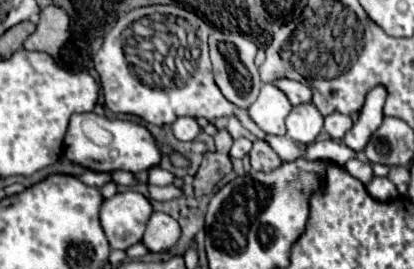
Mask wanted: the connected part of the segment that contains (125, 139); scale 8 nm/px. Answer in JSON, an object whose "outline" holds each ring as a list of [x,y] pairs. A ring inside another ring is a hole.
{"outline":[[[85,112],[85,114],[73,114],[69,120],[69,128],[67,128],[67,136],[65,136],[65,156],[71,162],[77,162],[89,170],[97,170],[97,172],[111,172],[111,170],[127,170],[127,172],[139,172],[139,170],[147,170],[155,164],[159,164],[161,160],[161,152],[153,140],[153,136],[147,132],[147,128],[127,122],[127,120],[109,120],[103,116],[97,116],[95,112]],[[83,120],[95,120],[97,124],[101,124],[105,130],[111,132],[113,140],[107,146],[97,146],[93,144],[85,134],[83,134]]]}

